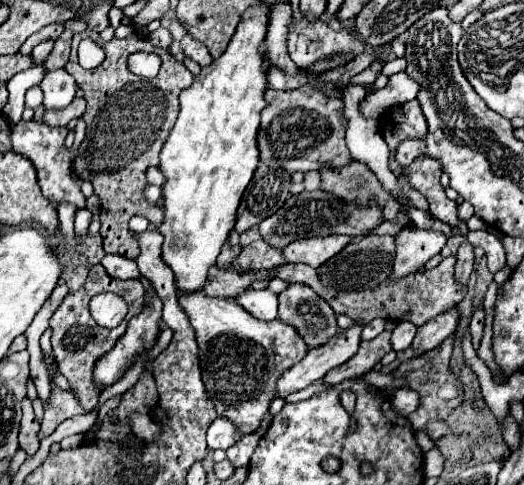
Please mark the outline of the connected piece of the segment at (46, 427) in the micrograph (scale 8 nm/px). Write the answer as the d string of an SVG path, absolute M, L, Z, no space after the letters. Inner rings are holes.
M51 385L51 397L45 405L45 415L41 421L41 431L39 431L39 439L49 437L55 427L59 423L63 423L65 419L73 417L73 415L83 415L83 407L77 403L77 399L73 397L73 393L63 391L59 385Z

